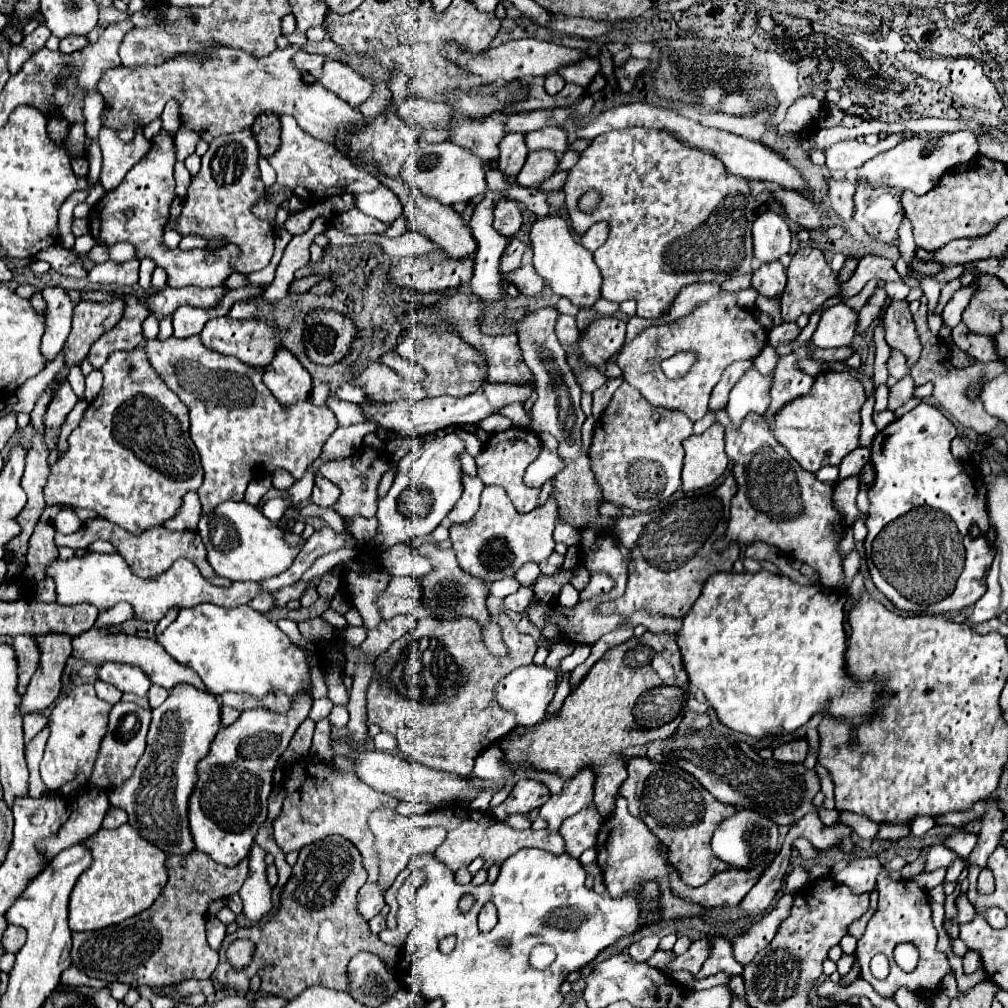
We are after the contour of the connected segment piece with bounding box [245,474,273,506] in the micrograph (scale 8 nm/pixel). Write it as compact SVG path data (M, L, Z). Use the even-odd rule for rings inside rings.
M271 474L267 476L259 476L259 478L253 478L247 486L247 492L245 492L245 500L251 502L251 504L259 504L259 500L265 496L267 490L273 488L273 482L271 482Z

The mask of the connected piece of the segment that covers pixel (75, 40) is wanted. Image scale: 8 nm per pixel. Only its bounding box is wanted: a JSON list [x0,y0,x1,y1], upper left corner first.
[59,36,89,54]

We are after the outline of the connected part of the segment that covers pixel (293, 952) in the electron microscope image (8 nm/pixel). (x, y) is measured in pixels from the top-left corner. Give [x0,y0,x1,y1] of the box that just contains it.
[213,834,401,1000]

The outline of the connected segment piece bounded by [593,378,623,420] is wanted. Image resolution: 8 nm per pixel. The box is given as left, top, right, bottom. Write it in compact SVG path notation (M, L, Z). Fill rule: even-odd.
M609 378L605 386L601 386L599 390L593 392L593 418L597 420L601 416L601 412L607 408L607 404L613 398L613 392L619 388L619 384L623 382L623 378Z

